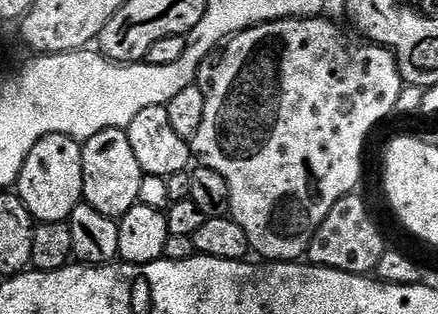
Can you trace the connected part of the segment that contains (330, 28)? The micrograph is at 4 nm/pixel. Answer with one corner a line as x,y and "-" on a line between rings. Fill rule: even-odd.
295,17
292,19
277,19
267,23
258,23
239,35
232,35
217,53
205,59
198,70
196,86
204,93
204,122
192,140
192,155
201,166
216,169
224,181
228,181
230,194
230,215
248,233
248,241
255,252
259,251
266,261
288,263
298,261
310,250
310,242
320,229
320,221
328,217
332,205
340,201
340,197
351,194
354,187
362,179
362,150
366,147
366,138
370,130
381,119
395,114
394,106
403,89
402,74
394,52
378,43
369,42
357,34
351,33
345,26
333,23
327,17

